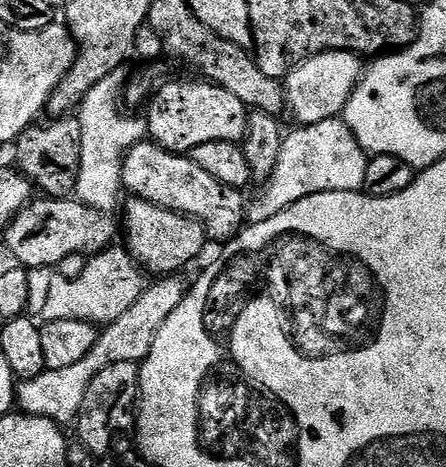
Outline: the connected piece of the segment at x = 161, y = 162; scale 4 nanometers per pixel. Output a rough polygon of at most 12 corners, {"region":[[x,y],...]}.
{"region":[[152,141],[125,154],[121,185],[194,219],[210,240],[247,223],[242,188]]}

